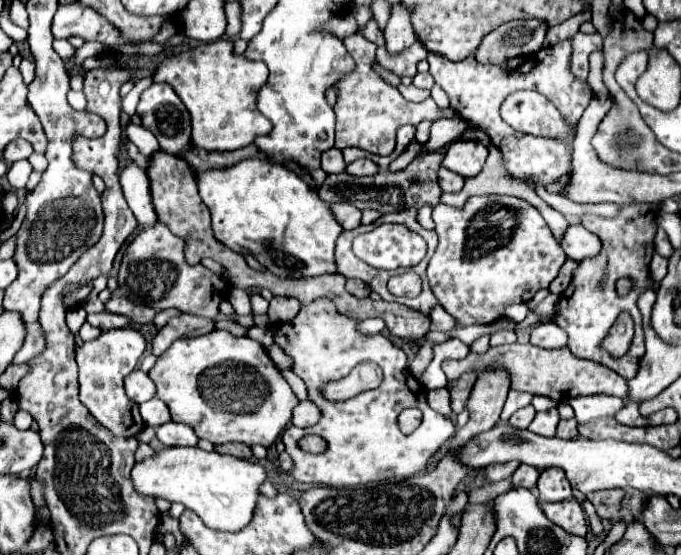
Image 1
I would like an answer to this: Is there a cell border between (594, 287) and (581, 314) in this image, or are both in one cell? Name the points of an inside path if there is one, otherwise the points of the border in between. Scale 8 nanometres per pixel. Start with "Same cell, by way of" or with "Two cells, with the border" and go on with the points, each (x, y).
Same cell, by way of (584, 299)

